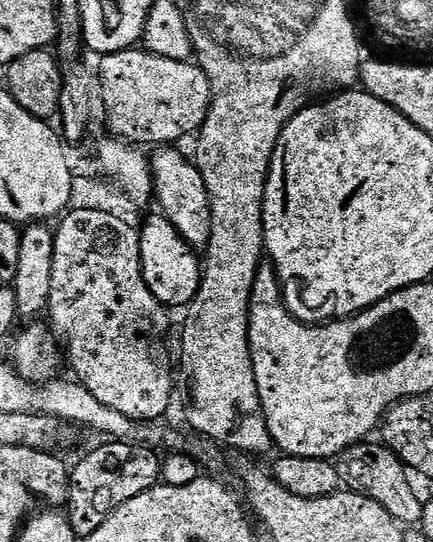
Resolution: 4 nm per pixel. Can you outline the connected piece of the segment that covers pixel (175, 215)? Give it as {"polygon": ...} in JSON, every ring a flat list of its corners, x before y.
{"polygon":[[160,147,151,154,152,187,155,204,160,204,159,212,176,228,178,235,193,250,205,248,210,239,210,207,208,192,200,170,191,160,188,161,176,147]]}

